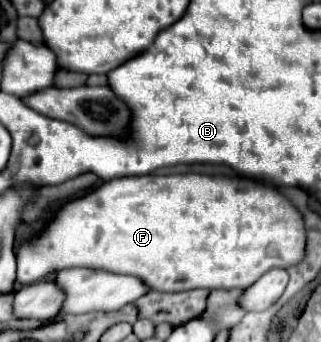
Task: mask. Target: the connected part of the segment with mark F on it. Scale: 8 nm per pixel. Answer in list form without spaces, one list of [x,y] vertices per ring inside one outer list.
[[[195,173],[117,177],[79,199],[67,201],[37,237],[21,241],[17,281],[31,285],[55,271],[87,267],[139,277],[149,289],[163,293],[197,287],[251,287],[269,269],[287,269],[301,261],[303,247],[301,215],[271,185]]]

